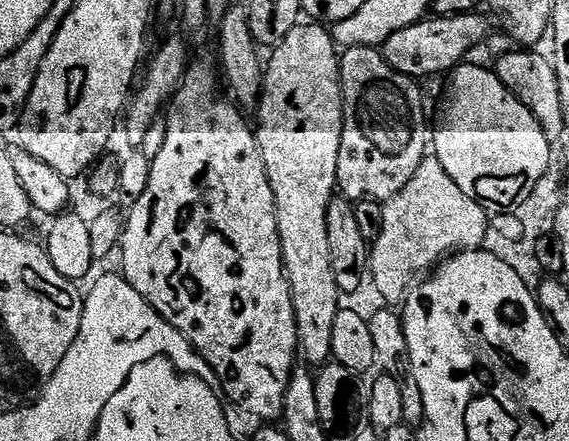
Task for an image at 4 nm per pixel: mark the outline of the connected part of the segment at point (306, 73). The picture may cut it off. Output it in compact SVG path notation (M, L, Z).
M298 24L270 54L273 55L269 62L267 58L259 86L261 107L257 110L257 122L255 118L255 133L277 205L281 255L293 297L297 336L304 345L306 342L315 346L317 353L326 355L335 316L343 301L335 284L335 272L331 272L331 244L327 244L327 208L337 190L339 144L345 123L345 107L341 105L341 59L332 33L321 24Z

